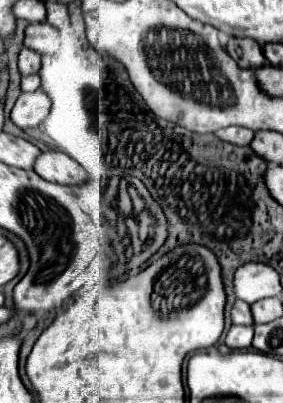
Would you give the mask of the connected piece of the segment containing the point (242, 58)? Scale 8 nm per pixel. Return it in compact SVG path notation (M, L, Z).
M228 39L226 51L230 53L230 57L244 69L248 67L262 67L266 63L266 57L262 53L262 47L254 41L254 39Z

